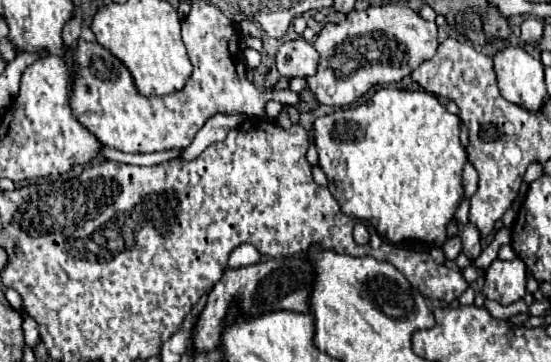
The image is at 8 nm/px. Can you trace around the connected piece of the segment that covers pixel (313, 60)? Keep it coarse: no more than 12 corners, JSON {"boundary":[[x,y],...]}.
{"boundary":[[304,39],[286,41],[276,53],[282,77],[310,77],[318,53]]}

